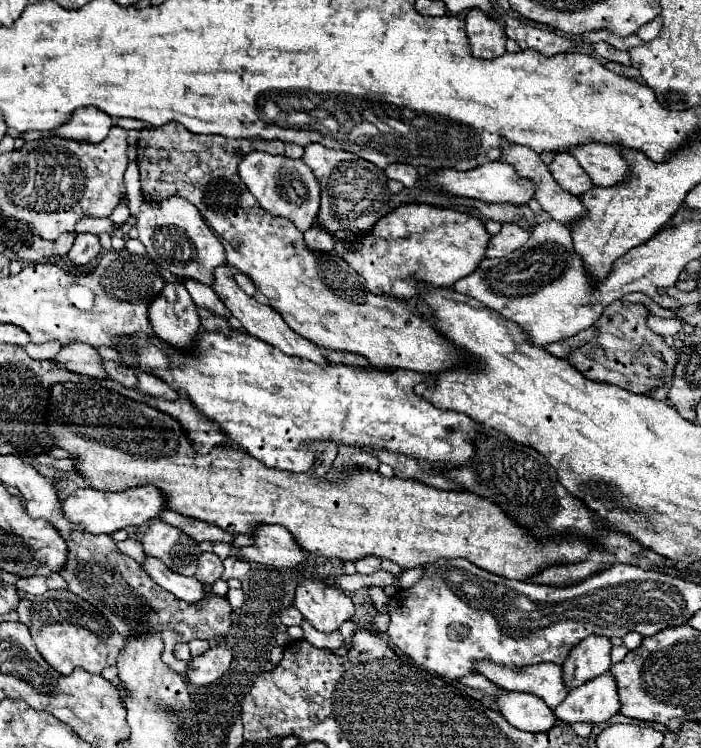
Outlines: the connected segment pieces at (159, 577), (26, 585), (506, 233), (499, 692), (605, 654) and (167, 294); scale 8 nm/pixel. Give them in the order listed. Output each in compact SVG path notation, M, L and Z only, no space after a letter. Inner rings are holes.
M145 556L141 566L161 588L169 590L177 598L181 598L185 602L193 602L193 604L203 598L203 588L197 578L187 578L187 576L167 570L167 566L163 566L163 562L159 562L159 558Z
M43 576L19 578L19 580L17 580L17 588L23 590L23 592L29 592L29 594L33 594L33 596L47 592L47 586L45 586L45 578L43 578Z
M503 224L499 234L491 236L485 258L501 258L501 256L525 246L525 242L529 240L529 234L531 234L529 230L523 230L517 224Z
M481 674L461 678L459 682L489 694L497 702L497 708L503 714L503 718L519 730L545 732L551 726L555 726L555 722L557 722L551 708L541 698L537 698L533 694L503 690L503 688L495 686L491 680L483 678Z
M591 634L563 662L563 674L569 688L577 688L583 682L607 672L611 668L611 640Z
M165 284L163 290L157 294L157 298L151 300L149 322L155 330L155 334L159 334L159 338L163 338L165 342L169 342L175 348L191 346L195 340L195 334L201 330L197 306L195 306L193 298L189 296L189 292L185 290L185 286L181 286L181 284Z

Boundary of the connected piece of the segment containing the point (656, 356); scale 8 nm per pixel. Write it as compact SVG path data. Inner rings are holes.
M615 300L597 320L597 336L581 350L573 352L567 360L591 380L615 384L635 394L645 394L651 388L661 386L663 380L673 374L677 354L659 334L651 332L647 326L647 316L649 310L643 304Z

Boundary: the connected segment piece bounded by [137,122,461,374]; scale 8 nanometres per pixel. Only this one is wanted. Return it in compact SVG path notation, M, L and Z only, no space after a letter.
M167 122L165 126L145 126L137 142L141 192L153 200L167 198L167 194L175 194L197 206L209 228L213 228L217 236L223 238L221 244L225 246L227 262L243 274L247 274L257 286L257 290L269 298L269 304L283 316L289 328L309 338L313 344L329 350L349 350L361 354L369 360L373 368L383 370L405 368L423 374L433 374L461 362L457 350L451 348L451 344L447 344L443 336L439 336L431 322L415 314L407 300L371 294L361 274L357 274L341 256L337 256L337 252L311 252L311 248L307 248L305 244L303 232L295 228L293 222L287 222L285 218L273 218L259 206L259 202L255 202L255 196L247 190L247 186L243 186L237 172L237 166L243 160L243 156L247 156L253 150L283 154L285 142L251 142L247 138L233 140L223 136L197 136L183 128L179 122Z

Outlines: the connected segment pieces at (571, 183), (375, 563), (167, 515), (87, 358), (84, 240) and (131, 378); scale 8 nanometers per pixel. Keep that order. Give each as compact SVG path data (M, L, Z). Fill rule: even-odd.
M559 152L555 154L553 162L549 164L549 170L553 174L553 178L561 184L563 190L567 190L573 196L581 196L583 192L587 192L593 182L587 176L587 172L579 166L579 162L567 154L567 152Z
M367 556L367 558L361 558L355 562L355 568L359 574L373 574L381 568L381 560L375 558L375 556Z
M165 510L159 516L159 520L183 530L187 536L191 536L197 542L203 542L203 540L215 542L215 540L219 540L219 542L229 542L231 544L235 540L233 534L229 534L225 530L219 530L217 526L211 526L207 522L201 522L201 520L195 520L195 518L189 518L189 516L181 516L181 514L175 514L175 512L169 512L169 510Z
M87 344L63 346L53 360L61 362L63 368L67 368L69 372L75 372L79 376L105 378L105 370L101 366L101 356Z
M77 234L75 236L75 244L71 248L71 252L67 254L69 260L77 266L83 266L83 264L89 264L93 258L97 258L101 252L101 244L99 244L99 238L95 234Z
M103 360L103 366L107 366L107 378L113 382L119 382L125 388L133 388L137 384L135 370L127 368L123 364L117 364L113 360Z

